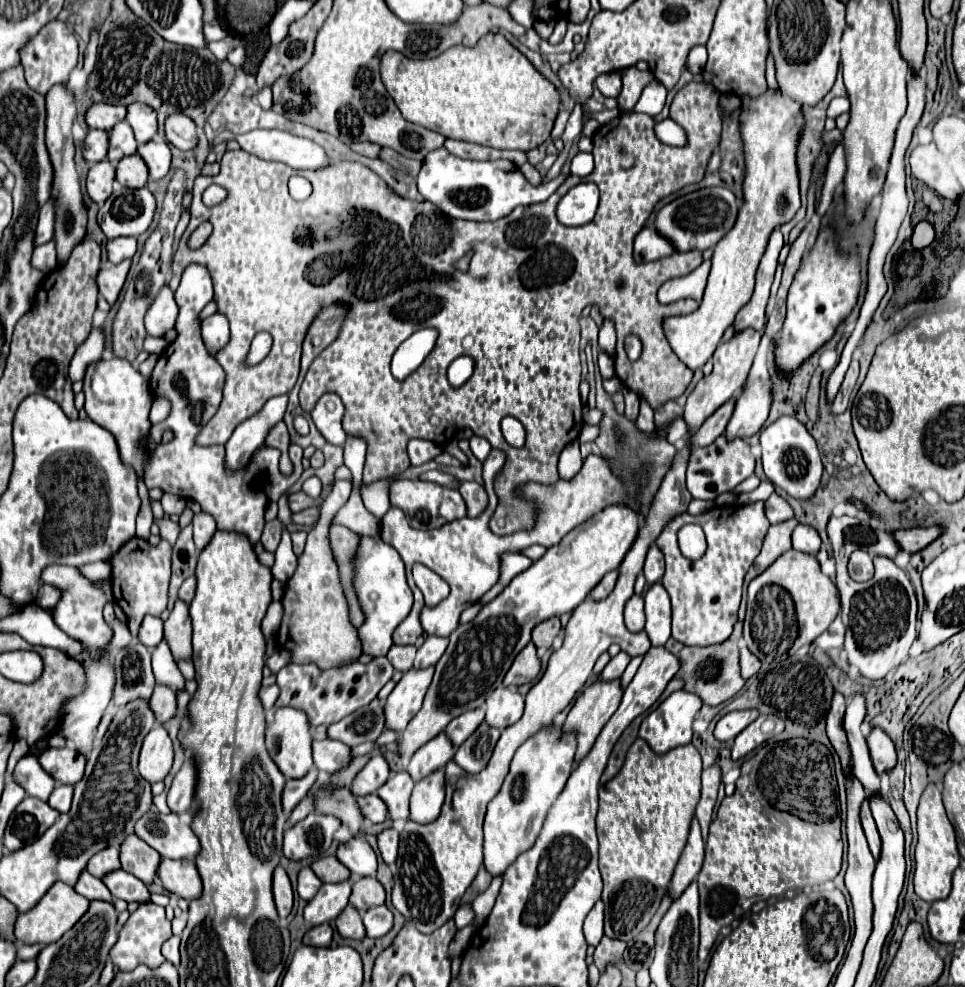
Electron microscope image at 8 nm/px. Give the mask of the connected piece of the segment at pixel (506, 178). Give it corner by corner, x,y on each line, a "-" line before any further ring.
442,147
426,155
422,169
416,177
416,183
418,183
418,193
424,197
424,201
434,203
448,217
468,219
468,221
496,221
512,213
518,205
532,205
546,201
562,185
562,177
532,187
518,171
518,167
506,159
466,161
448,153

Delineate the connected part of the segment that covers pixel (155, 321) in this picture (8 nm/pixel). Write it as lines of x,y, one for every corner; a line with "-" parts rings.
164,285
144,315
146,333
152,337
162,337
166,331
174,329
176,317
178,317
178,309
174,303
174,293
168,285

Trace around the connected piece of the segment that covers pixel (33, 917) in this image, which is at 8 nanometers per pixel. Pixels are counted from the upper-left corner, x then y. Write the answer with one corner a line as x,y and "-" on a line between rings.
54,883
46,895
38,901
38,905
22,915
18,915
16,923
14,923
14,935
16,941
22,941
26,945
34,945
34,943
42,943
48,945
56,939
60,939
68,929
74,927
74,923
86,913
90,901
84,899
82,895
78,895
70,885
66,883

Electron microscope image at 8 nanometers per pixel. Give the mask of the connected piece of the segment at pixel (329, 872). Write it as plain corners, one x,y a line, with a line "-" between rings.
332,855
316,859
310,867
312,867
312,871
318,875
318,879
322,883
340,883
340,881
350,877
350,871

